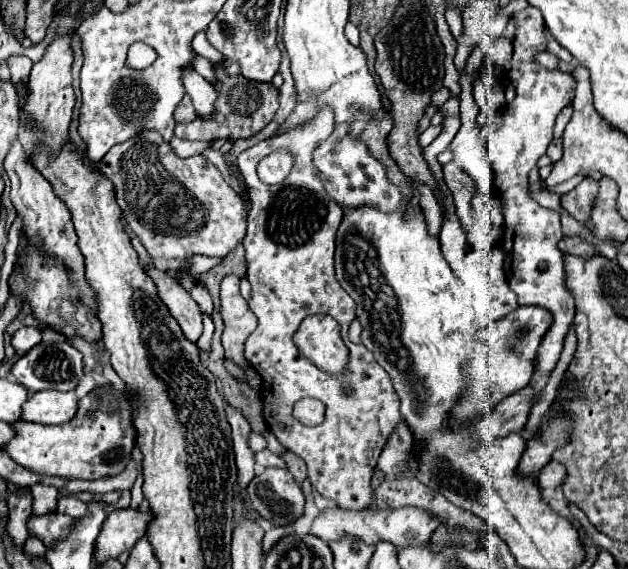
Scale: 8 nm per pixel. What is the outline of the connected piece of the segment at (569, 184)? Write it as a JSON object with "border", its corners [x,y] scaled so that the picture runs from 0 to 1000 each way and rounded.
{"border":[[[919,308],[887,327],[874,329],[873,332],[879,339],[885,339],[889,343],[898,343],[912,334],[912,330],[916,330],[928,315],[930,311],[927,308]]]}

